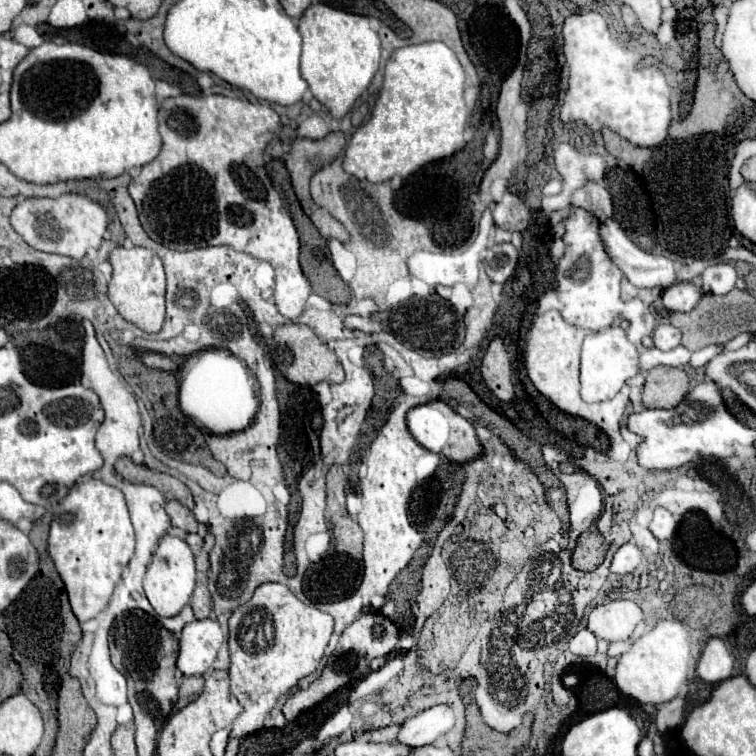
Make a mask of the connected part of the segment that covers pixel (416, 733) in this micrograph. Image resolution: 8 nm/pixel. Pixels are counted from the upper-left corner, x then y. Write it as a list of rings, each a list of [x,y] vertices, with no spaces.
[[[434,706],[416,714],[414,718],[408,718],[402,724],[398,744],[406,744],[408,748],[422,748],[434,744],[440,736],[448,734],[452,726],[454,712],[448,706]]]

